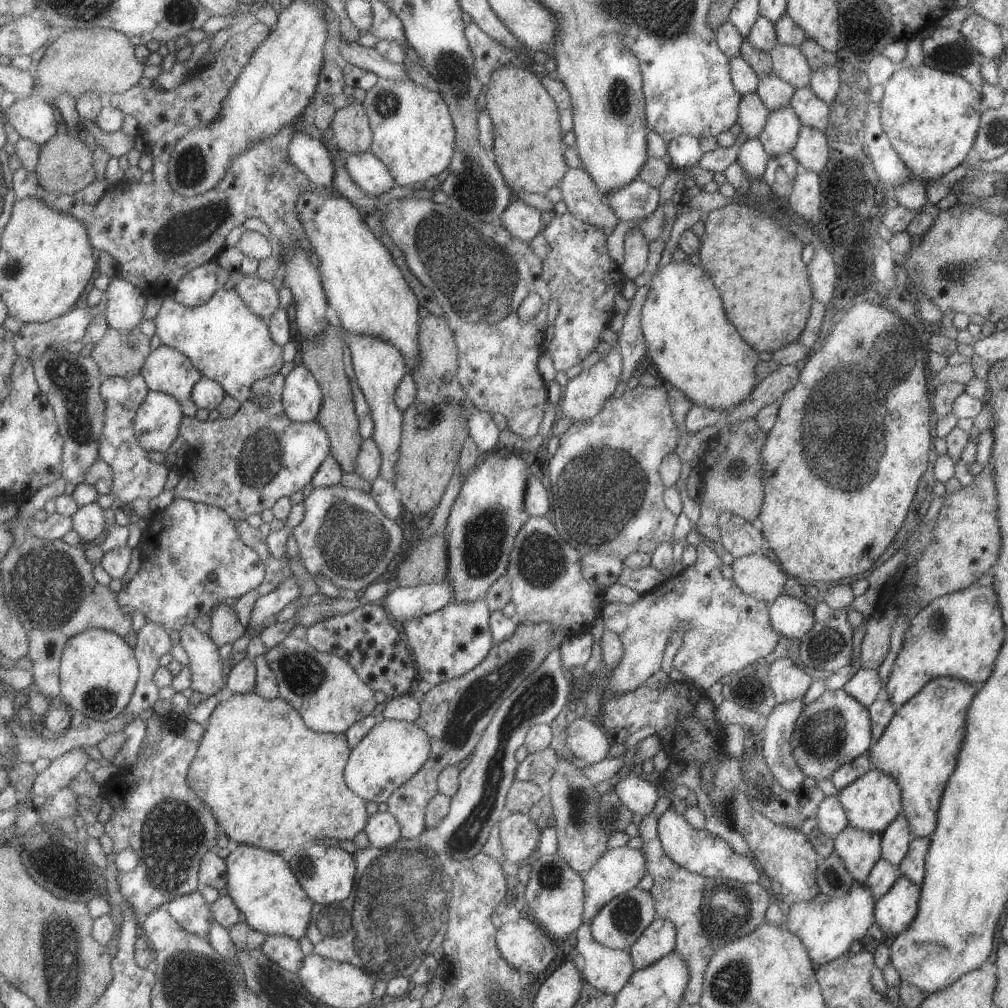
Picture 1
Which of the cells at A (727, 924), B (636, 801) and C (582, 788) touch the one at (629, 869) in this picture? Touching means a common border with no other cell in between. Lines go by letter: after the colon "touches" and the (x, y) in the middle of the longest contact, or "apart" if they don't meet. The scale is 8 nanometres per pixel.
A: touches (644, 859)
B: apart
C: touches (593, 863)

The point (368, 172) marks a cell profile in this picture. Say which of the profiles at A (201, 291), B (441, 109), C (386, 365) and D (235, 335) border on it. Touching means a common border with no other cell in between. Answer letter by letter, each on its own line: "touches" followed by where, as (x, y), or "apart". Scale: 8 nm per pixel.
A: apart
B: touches (386, 166)
C: apart
D: apart

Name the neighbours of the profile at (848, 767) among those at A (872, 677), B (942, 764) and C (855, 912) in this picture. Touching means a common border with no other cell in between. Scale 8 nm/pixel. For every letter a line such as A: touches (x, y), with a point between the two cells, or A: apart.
A: touches (853, 698)
B: touches (868, 756)
C: apart

